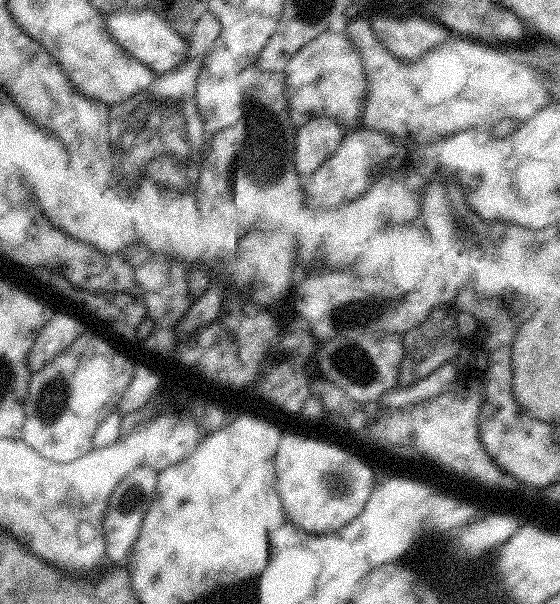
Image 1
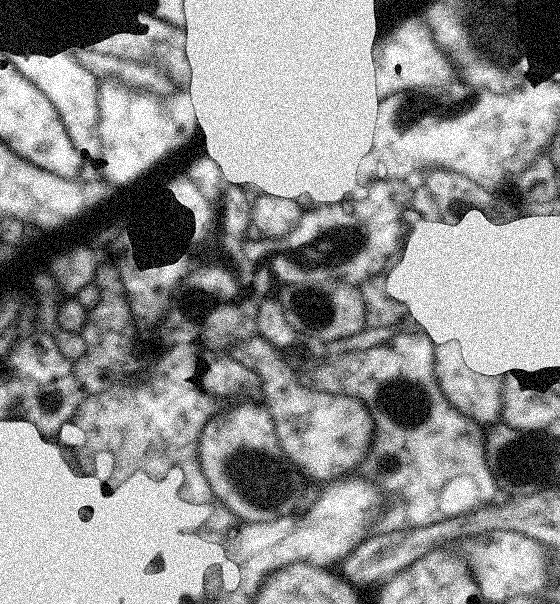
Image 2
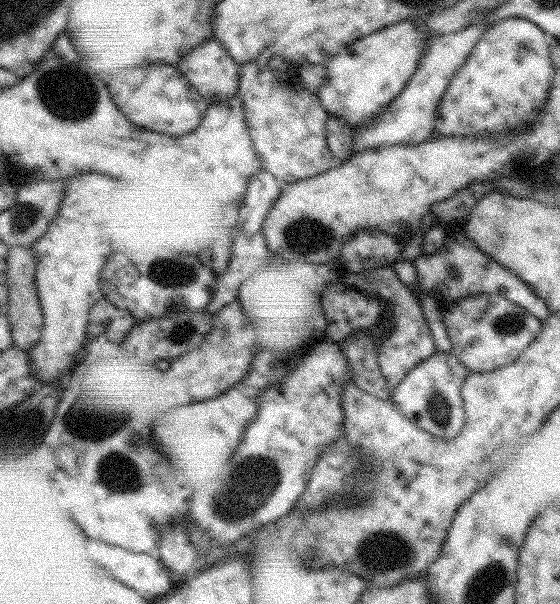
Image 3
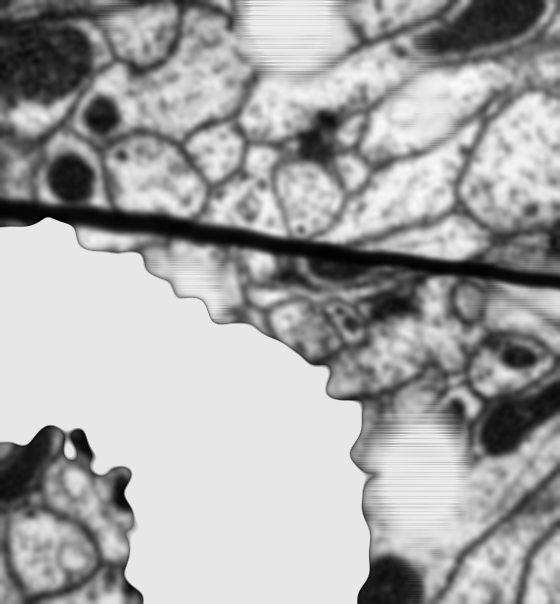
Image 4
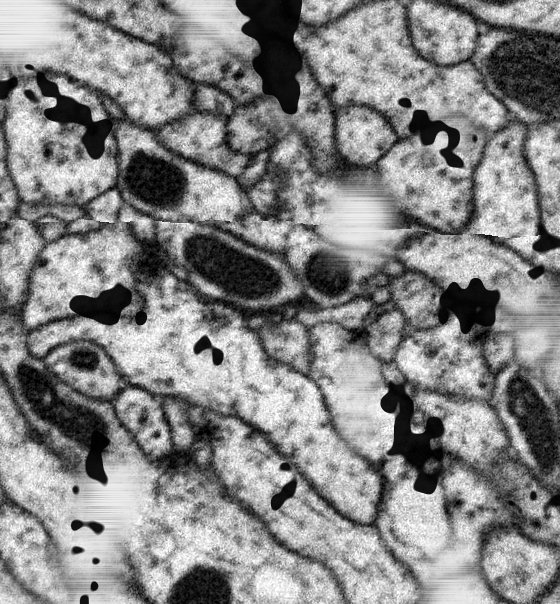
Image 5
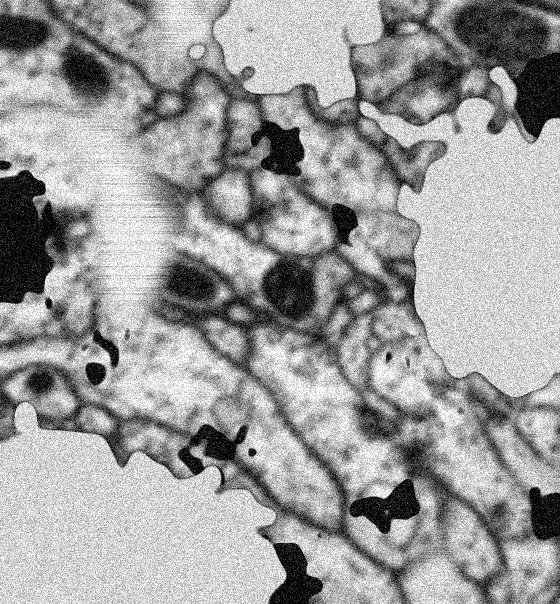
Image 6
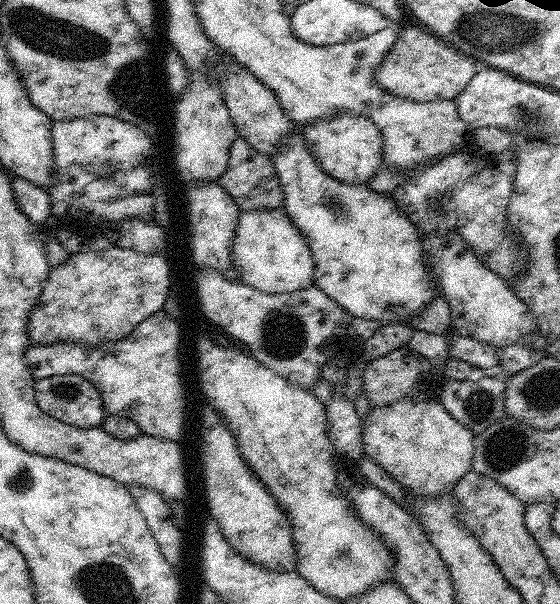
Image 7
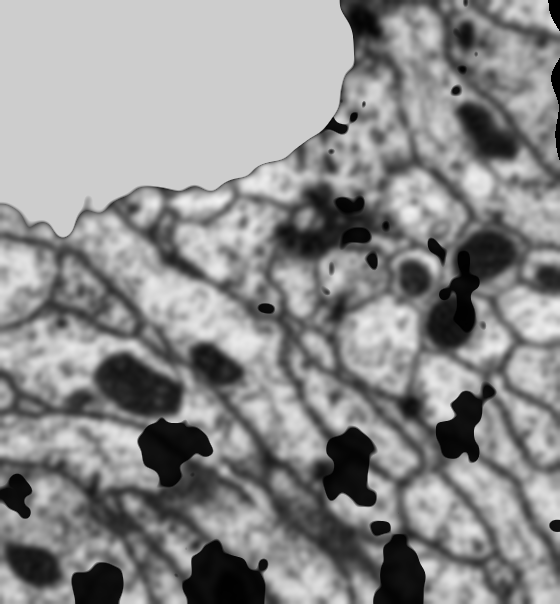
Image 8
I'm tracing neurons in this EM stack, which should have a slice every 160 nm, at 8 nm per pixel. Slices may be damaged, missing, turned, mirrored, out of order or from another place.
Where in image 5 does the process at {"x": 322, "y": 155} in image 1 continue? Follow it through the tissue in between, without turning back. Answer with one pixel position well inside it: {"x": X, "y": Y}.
{"x": 363, "y": 137}

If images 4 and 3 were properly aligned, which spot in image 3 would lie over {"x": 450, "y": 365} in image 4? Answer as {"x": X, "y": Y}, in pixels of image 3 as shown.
{"x": 436, "y": 331}

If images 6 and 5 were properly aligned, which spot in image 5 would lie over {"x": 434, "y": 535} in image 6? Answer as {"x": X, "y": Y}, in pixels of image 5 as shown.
{"x": 458, "y": 538}

